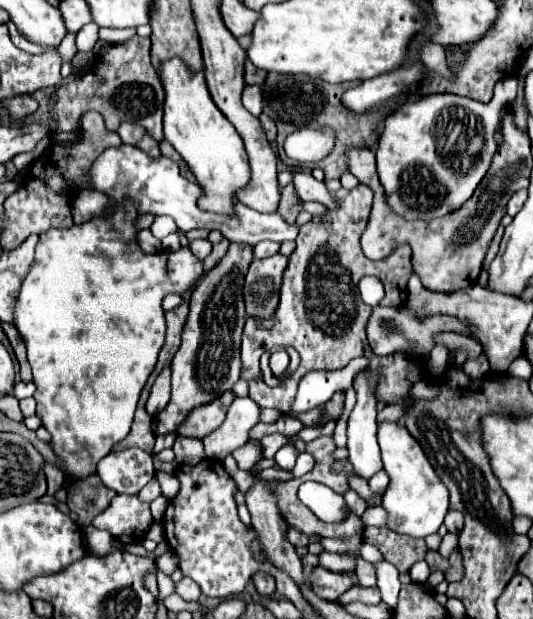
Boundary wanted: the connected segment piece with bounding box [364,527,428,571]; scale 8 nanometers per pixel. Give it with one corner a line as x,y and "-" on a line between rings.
366,527
364,541
372,539
372,543
382,551
386,561
390,561
398,571
410,571
416,561
422,561
428,547
424,539
400,537
384,527

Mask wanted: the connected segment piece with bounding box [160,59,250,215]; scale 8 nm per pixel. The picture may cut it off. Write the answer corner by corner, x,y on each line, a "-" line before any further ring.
180,59
164,61
160,79
164,83
164,139
180,153
188,169
196,177
202,195
198,197
198,207
212,213
232,215
236,193
250,183
250,165
244,153
240,135
232,123
214,105
202,71
190,73
190,69

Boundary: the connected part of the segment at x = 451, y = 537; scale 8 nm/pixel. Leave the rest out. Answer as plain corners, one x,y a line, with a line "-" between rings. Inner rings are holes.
448,532
441,541
438,552
445,558
458,546
458,535

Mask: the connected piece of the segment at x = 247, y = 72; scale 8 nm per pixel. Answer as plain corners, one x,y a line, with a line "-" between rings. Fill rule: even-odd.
248,59
244,63
244,81
248,85
262,85
264,83
264,77
266,77
266,71
262,69
256,69

